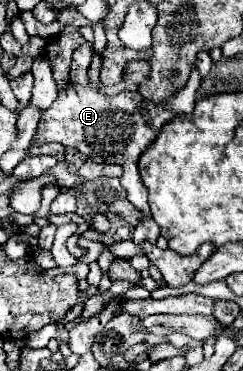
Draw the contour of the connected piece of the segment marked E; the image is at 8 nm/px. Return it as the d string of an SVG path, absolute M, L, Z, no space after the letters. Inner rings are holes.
M94 54L92 64L88 68L88 86L70 86L68 92L60 92L56 102L42 112L38 124L38 140L42 142L60 142L62 146L72 146L78 152L86 154L94 162L116 162L122 166L122 186L128 192L128 200L144 214L150 216L150 208L146 202L146 186L142 184L138 172L140 154L146 152L162 126L180 114L190 114L196 104L196 90L200 86L200 74L194 70L184 88L176 90L174 96L166 98L162 104L154 104L146 100L138 92L120 92L116 96L106 96L100 92L100 68L102 56Z

